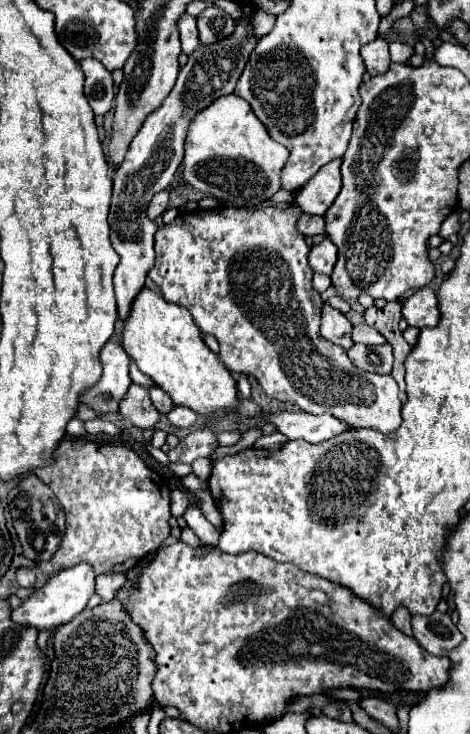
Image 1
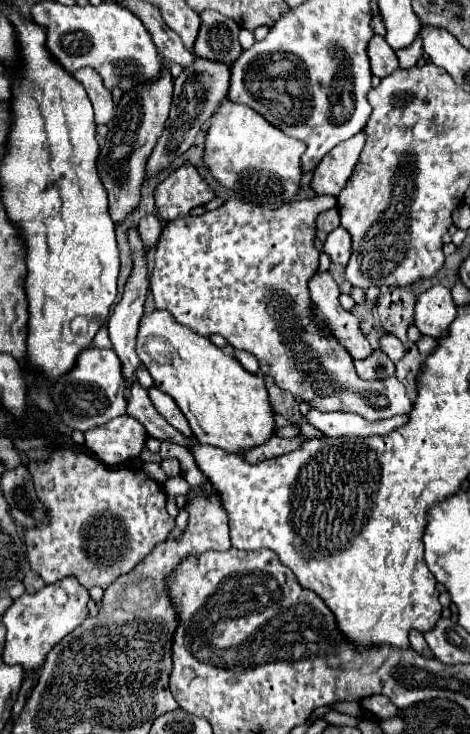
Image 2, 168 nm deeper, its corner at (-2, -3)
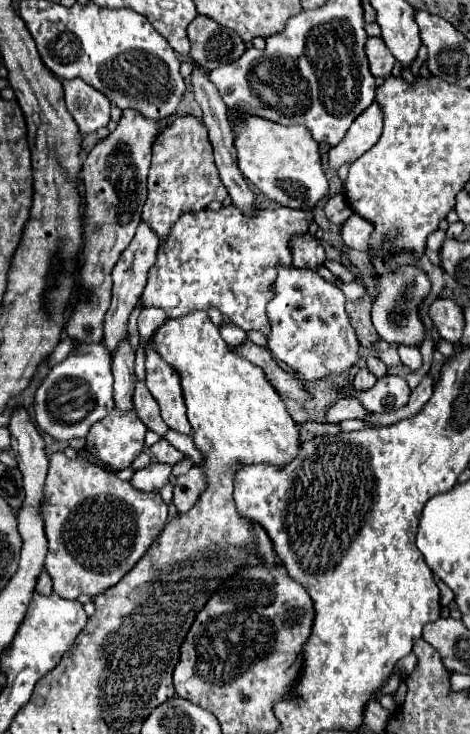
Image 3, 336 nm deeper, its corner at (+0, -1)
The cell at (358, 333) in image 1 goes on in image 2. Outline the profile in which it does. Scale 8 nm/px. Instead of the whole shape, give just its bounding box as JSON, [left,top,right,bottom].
[380,335,404,363]

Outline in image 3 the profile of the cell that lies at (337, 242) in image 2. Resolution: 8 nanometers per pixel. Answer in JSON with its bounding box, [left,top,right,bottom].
[340,213,372,251]

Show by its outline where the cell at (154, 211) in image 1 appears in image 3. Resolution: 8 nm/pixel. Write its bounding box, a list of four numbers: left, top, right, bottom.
[104,221,160,351]

